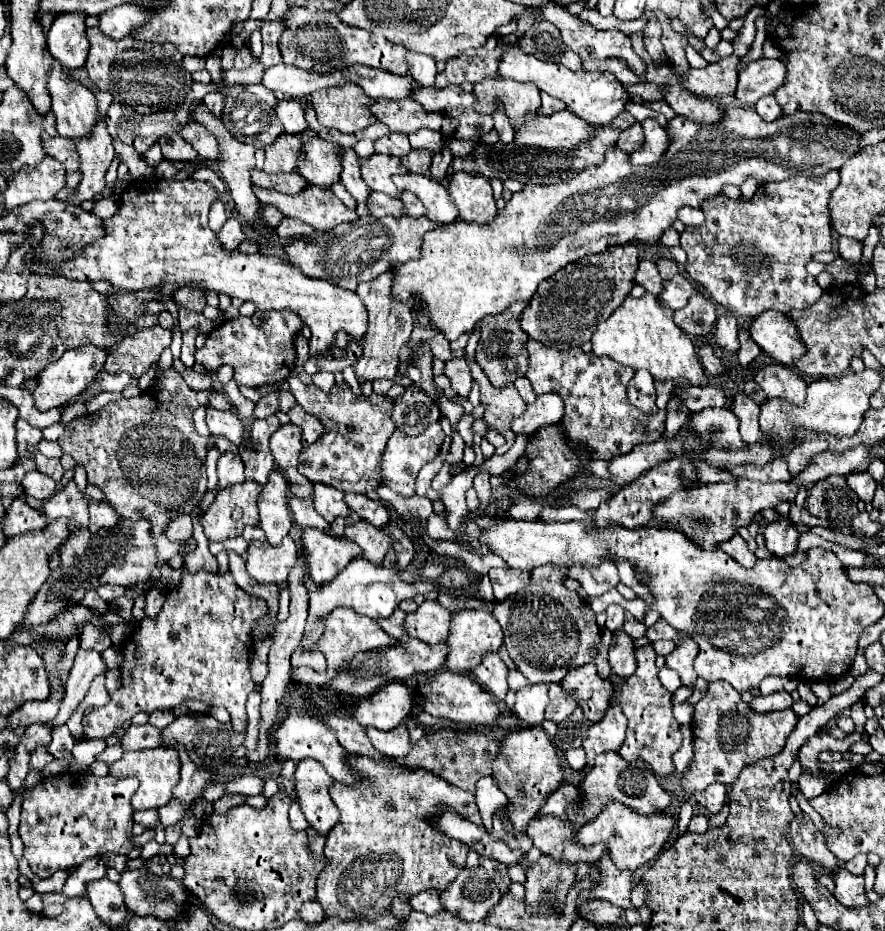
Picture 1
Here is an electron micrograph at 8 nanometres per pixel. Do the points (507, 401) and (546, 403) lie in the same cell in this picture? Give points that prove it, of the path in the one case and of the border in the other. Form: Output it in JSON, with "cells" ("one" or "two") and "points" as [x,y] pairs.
{"cells":"two","points":[[517,435],[512,432],[511,423],[512,420],[515,419],[515,417],[521,416],[524,413],[524,410],[526,410],[527,405]]}

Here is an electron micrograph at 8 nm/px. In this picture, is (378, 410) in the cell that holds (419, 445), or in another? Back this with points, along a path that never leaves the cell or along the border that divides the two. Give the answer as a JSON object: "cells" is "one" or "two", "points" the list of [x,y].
{"cells":"two","points":[[382,484],[379,461],[386,449],[390,436],[397,429]]}

